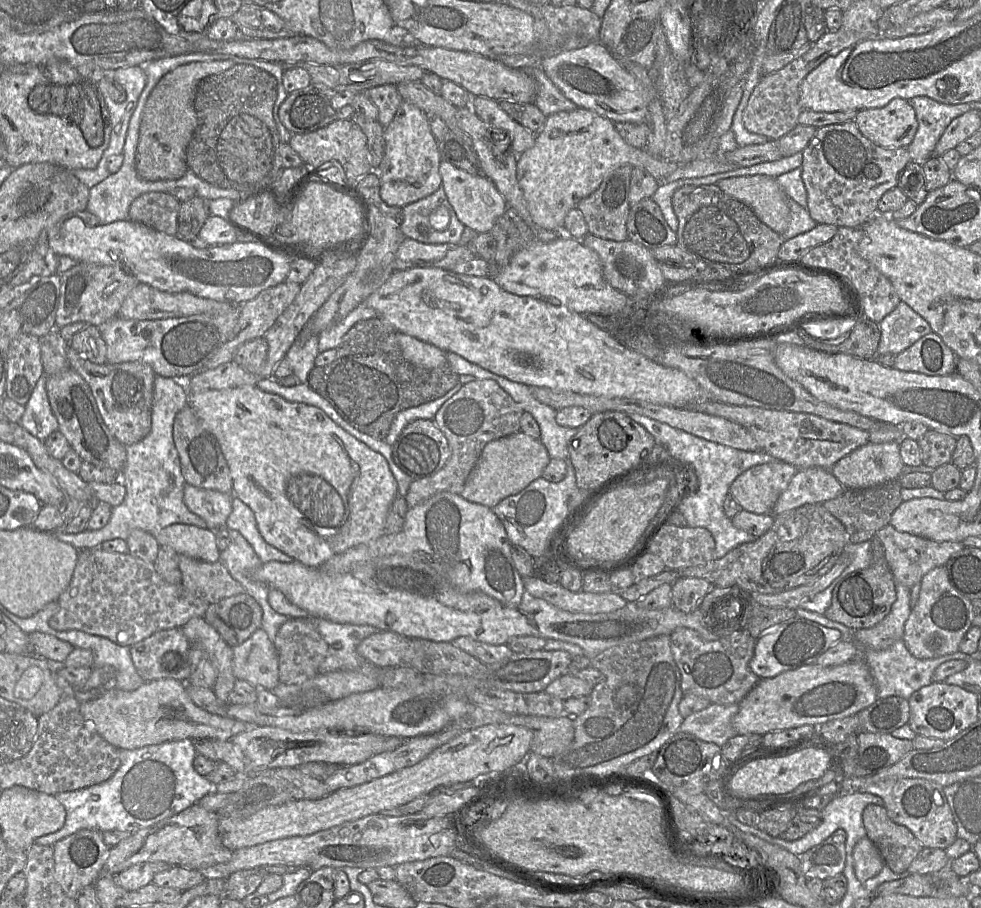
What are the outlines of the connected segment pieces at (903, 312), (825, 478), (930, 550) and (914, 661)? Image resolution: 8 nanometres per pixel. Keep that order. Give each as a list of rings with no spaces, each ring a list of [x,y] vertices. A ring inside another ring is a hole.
[[[903,301],[878,325],[881,339],[877,355],[898,355],[932,333],[929,323]]]
[[[798,469],[788,487],[779,496],[771,514],[778,515],[805,504],[823,504],[845,491],[830,469]]]
[[[886,525],[875,535],[884,548],[885,559],[897,584],[908,588],[921,583],[923,577],[933,568],[945,566],[956,552],[965,548],[962,542],[939,542],[896,530],[892,525]]]
[[[900,639],[883,650],[861,650],[861,658],[869,667],[874,684],[877,688],[878,698],[898,696],[908,700],[915,691],[934,682],[934,671],[941,664],[951,660],[959,660],[959,658],[961,658],[961,652],[957,651],[932,659],[919,659],[909,652],[903,639]]]

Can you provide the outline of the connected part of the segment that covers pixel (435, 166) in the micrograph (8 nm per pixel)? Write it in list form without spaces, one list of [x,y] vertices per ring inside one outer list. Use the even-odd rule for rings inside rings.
[[[403,101],[390,124],[384,127],[385,153],[377,170],[380,197],[390,206],[404,206],[434,193],[441,185],[441,162],[437,140],[433,136],[425,112]]]

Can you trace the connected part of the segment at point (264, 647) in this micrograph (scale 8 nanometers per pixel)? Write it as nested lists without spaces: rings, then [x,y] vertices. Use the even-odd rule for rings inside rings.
[[[261,627],[246,641],[233,647],[232,670],[236,679],[247,681],[256,688],[271,690],[280,683],[277,652],[273,642]]]

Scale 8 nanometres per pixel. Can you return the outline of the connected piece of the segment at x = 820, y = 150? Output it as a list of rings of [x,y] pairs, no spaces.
[[[855,121],[831,124],[817,128],[815,136],[802,151],[802,180],[807,191],[807,210],[817,224],[837,227],[862,227],[877,212],[882,195],[898,185],[899,176],[911,162],[907,148],[884,148],[867,139]]]

